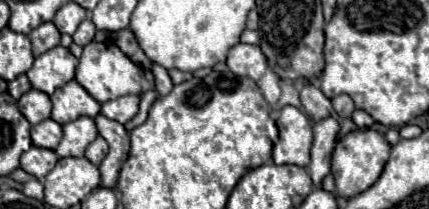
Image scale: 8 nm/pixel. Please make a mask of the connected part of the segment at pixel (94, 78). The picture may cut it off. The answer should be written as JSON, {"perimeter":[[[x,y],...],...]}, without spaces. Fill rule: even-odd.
{"perimeter":[[[91,41],[89,45],[85,45],[79,65],[77,65],[75,79],[99,103],[105,103],[123,95],[139,95],[143,91],[141,89],[143,69],[137,63],[133,63],[115,43]]]}

